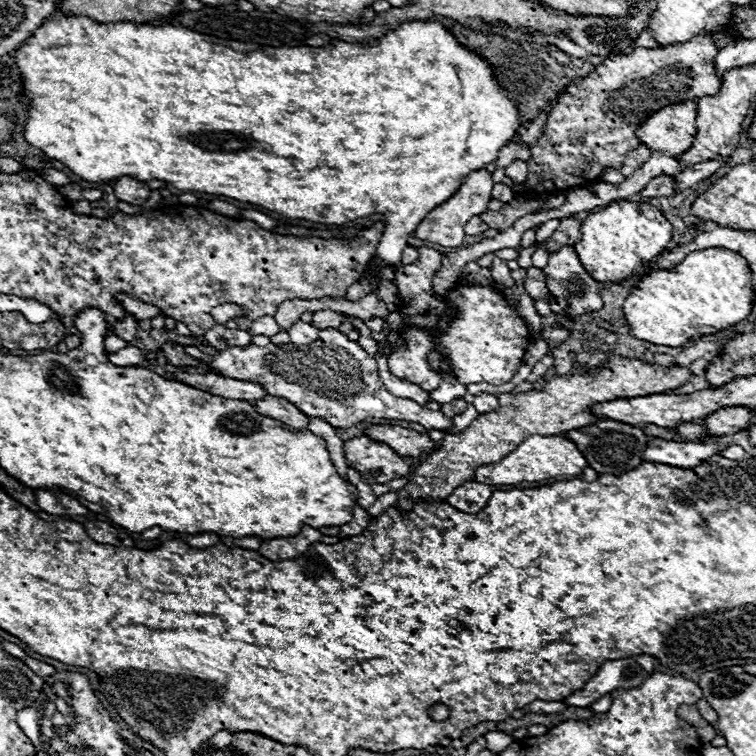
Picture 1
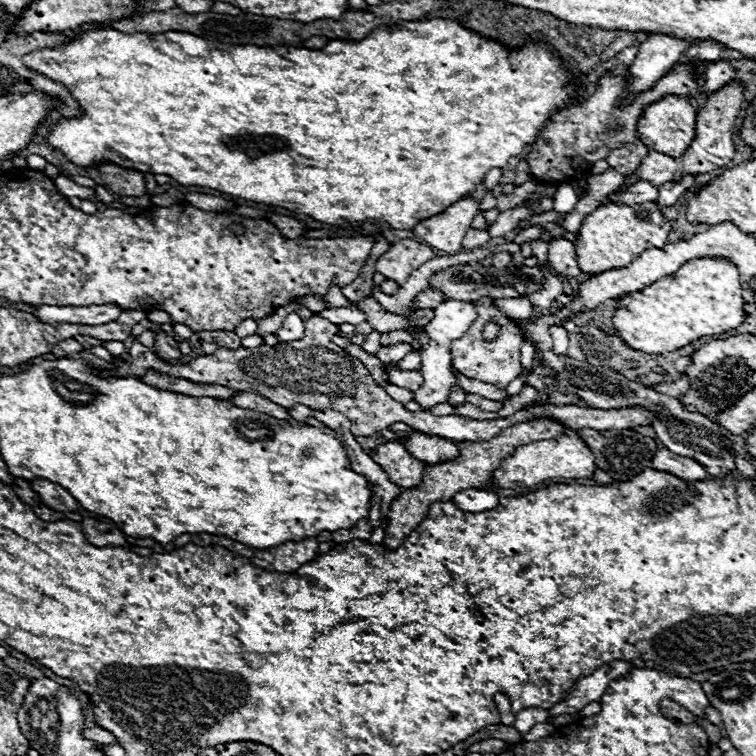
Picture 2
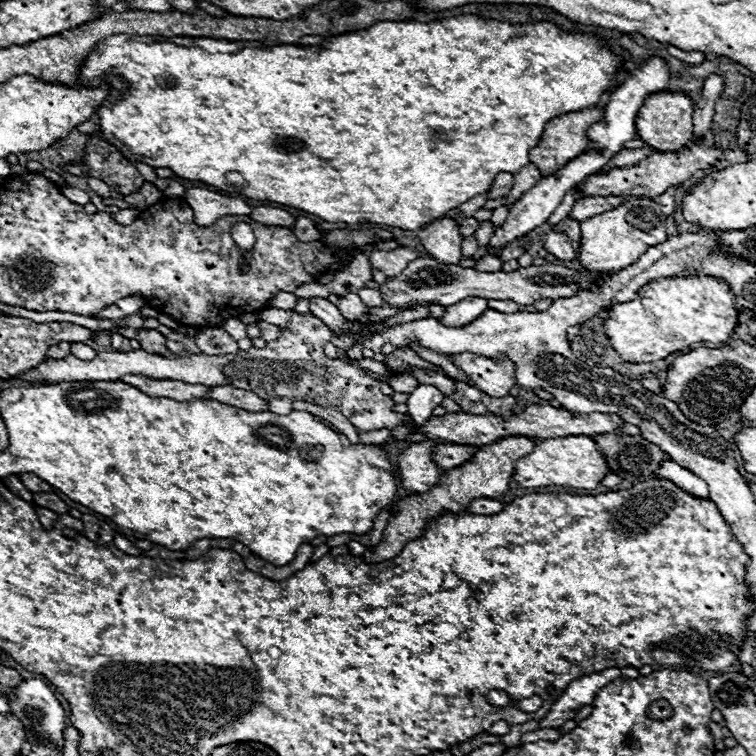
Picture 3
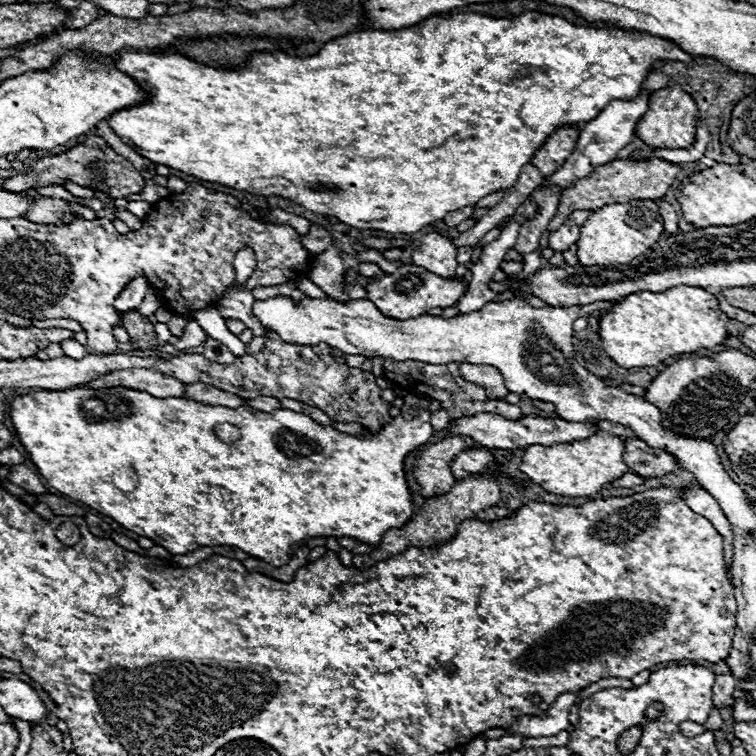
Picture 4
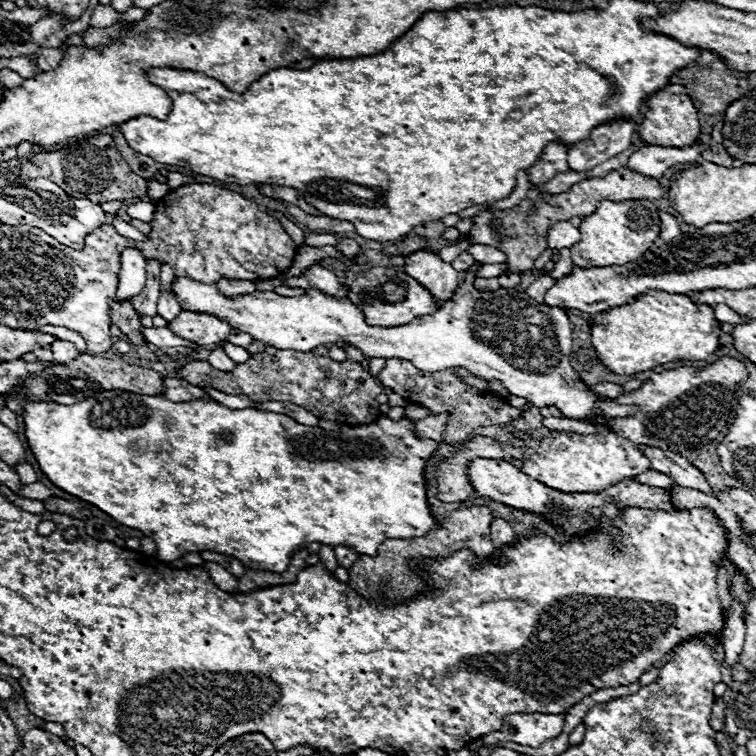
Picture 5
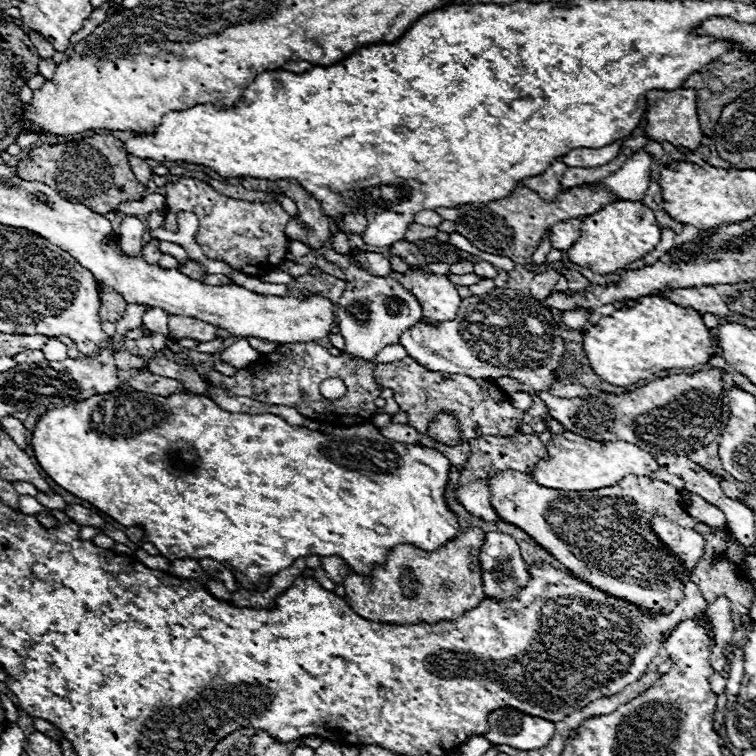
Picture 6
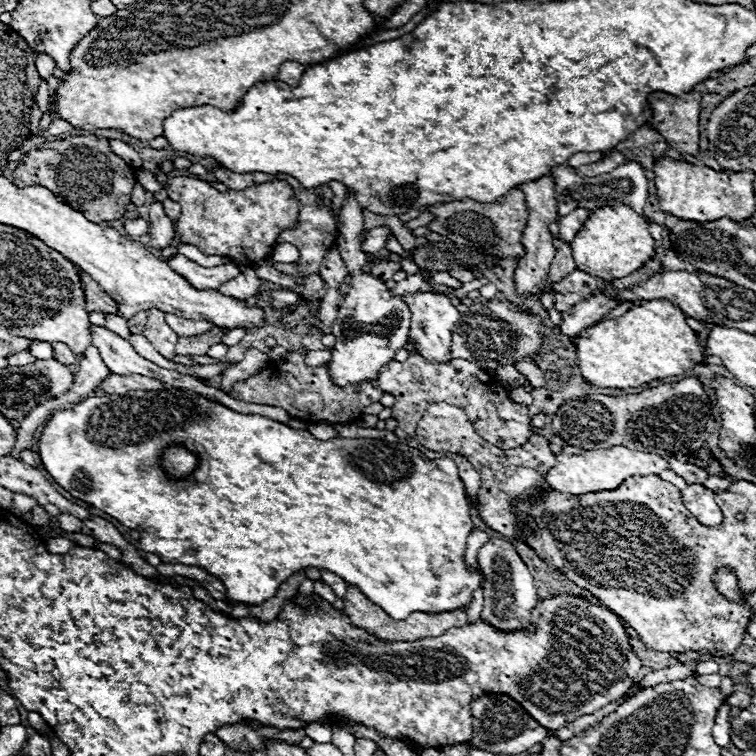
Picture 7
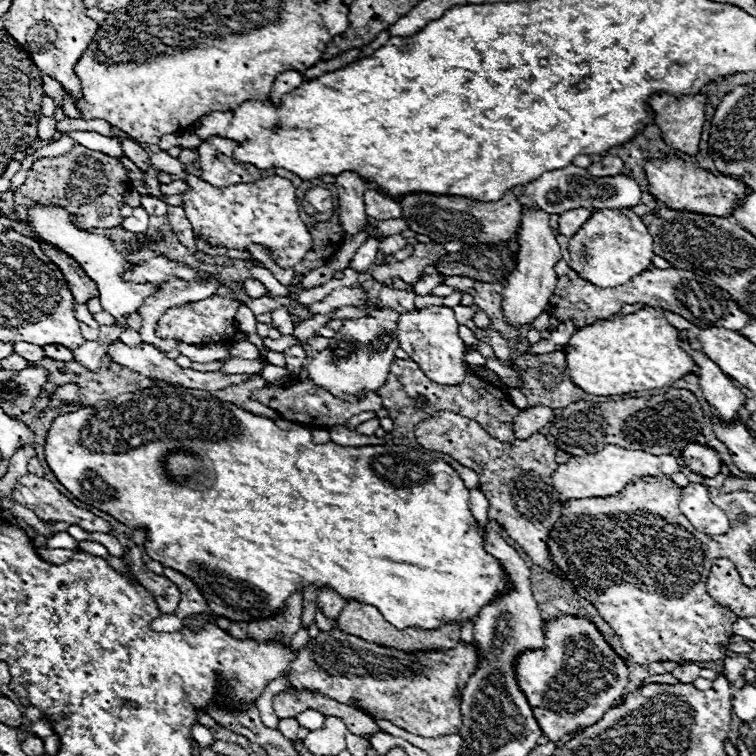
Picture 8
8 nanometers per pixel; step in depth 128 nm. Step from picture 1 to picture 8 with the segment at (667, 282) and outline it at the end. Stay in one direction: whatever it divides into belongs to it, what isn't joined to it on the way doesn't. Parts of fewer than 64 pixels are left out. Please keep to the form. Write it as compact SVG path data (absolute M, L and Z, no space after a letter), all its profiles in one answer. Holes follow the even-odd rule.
M642 308L628 316L614 316L584 326L564 346L570 378L582 390L596 396L614 396L670 386L696 366L690 354L680 348L680 330L676 330L660 308Z

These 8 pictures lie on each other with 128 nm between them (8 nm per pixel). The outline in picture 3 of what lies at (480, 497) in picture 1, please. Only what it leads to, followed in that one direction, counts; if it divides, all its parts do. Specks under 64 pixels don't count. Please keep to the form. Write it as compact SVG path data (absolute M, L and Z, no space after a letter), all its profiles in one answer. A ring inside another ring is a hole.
M476 498L476 500L470 502L468 512L472 512L472 514L488 514L490 516L490 514L498 514L502 508L504 508L504 504L498 502L498 500L492 500L492 498Z

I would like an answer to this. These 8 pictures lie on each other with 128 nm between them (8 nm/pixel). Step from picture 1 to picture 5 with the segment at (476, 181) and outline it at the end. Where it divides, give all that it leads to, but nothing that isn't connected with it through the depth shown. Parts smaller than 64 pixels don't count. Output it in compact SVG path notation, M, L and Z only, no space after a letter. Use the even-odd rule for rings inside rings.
M432 250L408 254L404 272L426 286L434 294L438 306L442 306L442 302L458 288L458 272Z

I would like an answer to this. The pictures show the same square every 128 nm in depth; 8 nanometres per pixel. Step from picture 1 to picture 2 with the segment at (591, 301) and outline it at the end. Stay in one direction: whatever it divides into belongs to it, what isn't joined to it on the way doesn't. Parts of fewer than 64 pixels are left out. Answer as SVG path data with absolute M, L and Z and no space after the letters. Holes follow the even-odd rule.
M554 238L548 246L548 264L560 274L562 278L576 278L582 274L576 262L576 248L568 244L568 240Z

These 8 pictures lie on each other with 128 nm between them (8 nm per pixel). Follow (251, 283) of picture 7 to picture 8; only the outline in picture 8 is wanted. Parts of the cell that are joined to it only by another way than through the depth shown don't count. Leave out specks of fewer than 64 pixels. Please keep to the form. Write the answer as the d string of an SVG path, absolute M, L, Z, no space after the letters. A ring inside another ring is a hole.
M210 296L200 302L190 302L188 306L174 306L164 312L164 316L158 320L158 334L176 338L186 344L212 344L212 342L224 342L230 340L236 332L236 320L234 314L240 308L238 298L220 298Z

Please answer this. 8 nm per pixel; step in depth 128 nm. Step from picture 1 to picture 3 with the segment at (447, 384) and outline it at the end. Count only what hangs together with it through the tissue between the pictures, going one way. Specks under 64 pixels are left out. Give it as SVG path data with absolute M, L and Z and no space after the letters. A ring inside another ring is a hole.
M466 298L454 306L446 306L444 316L438 318L444 326L466 326L478 318L486 310L486 300L482 298ZM418 386L410 396L408 396L408 410L410 410L410 418L416 424L424 424L430 416L432 410L442 404L444 394L436 388L436 386Z

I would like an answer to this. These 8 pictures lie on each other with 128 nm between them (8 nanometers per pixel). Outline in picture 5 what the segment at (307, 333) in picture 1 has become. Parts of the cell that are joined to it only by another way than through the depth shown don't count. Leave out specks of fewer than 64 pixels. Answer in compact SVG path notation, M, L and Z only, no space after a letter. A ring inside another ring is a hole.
M222 278L220 282L218 282L218 290L222 290L222 294L226 294L228 298L238 298L238 296L242 296L242 294L252 294L252 292L256 292L256 286L254 286L254 282L242 282L242 280L226 280L226 278Z

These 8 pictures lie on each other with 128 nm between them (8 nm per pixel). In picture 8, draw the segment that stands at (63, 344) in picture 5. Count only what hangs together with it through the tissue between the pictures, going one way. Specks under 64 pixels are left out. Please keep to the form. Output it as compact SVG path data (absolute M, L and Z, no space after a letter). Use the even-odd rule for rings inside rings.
M16 342L14 352L20 354L22 358L26 358L28 362L40 362L42 358L46 358L44 348L42 348L42 346L34 346L34 344L30 344L30 342Z

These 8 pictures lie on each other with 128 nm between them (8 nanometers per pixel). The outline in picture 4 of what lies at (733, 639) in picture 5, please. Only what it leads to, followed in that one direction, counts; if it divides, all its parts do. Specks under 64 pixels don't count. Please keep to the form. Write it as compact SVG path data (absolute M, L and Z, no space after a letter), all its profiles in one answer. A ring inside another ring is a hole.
M682 488L684 492L684 502L698 514L706 516L710 522L714 522L714 528L724 536L724 552L726 552L726 564L732 564L732 530L730 524L726 522L726 516L722 512L722 508L718 506L718 502L704 490L704 488Z

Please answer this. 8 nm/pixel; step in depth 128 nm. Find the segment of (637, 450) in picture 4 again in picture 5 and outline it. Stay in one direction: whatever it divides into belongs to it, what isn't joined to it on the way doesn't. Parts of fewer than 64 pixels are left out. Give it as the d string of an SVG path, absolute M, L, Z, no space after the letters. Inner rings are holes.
M638 446L638 448L646 454L646 458L650 458L650 470L670 476L680 486L694 488L694 490L700 490L706 494L714 494L714 490L710 488L704 474L696 466L692 466L684 456L670 454L670 452L666 454L664 450L650 448L650 446Z

